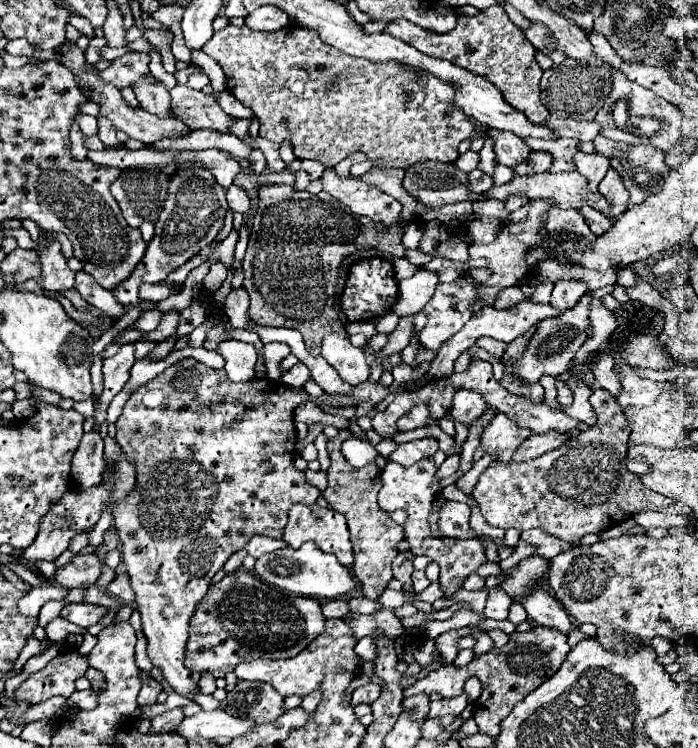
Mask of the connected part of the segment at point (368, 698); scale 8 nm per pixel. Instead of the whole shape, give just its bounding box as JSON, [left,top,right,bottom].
[349,683,381,707]

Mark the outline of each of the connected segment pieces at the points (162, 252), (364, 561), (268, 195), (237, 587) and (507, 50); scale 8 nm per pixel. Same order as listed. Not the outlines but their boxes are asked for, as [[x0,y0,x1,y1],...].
[[111,167,229,305],[323,431,405,599],[243,185,405,355],[185,569,325,677],[385,5,549,125]]

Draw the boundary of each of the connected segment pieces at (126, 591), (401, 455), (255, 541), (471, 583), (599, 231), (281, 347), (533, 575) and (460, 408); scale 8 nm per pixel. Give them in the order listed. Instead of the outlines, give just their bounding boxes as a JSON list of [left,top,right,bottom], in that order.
[[107,575,135,603],[389,437,439,467],[245,535,285,557],[461,573,485,591],[579,207,611,235],[263,343,289,381],[501,557,549,599],[453,391,487,427]]

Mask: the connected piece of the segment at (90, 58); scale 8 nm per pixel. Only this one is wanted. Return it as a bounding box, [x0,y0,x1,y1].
[83,37,105,65]

